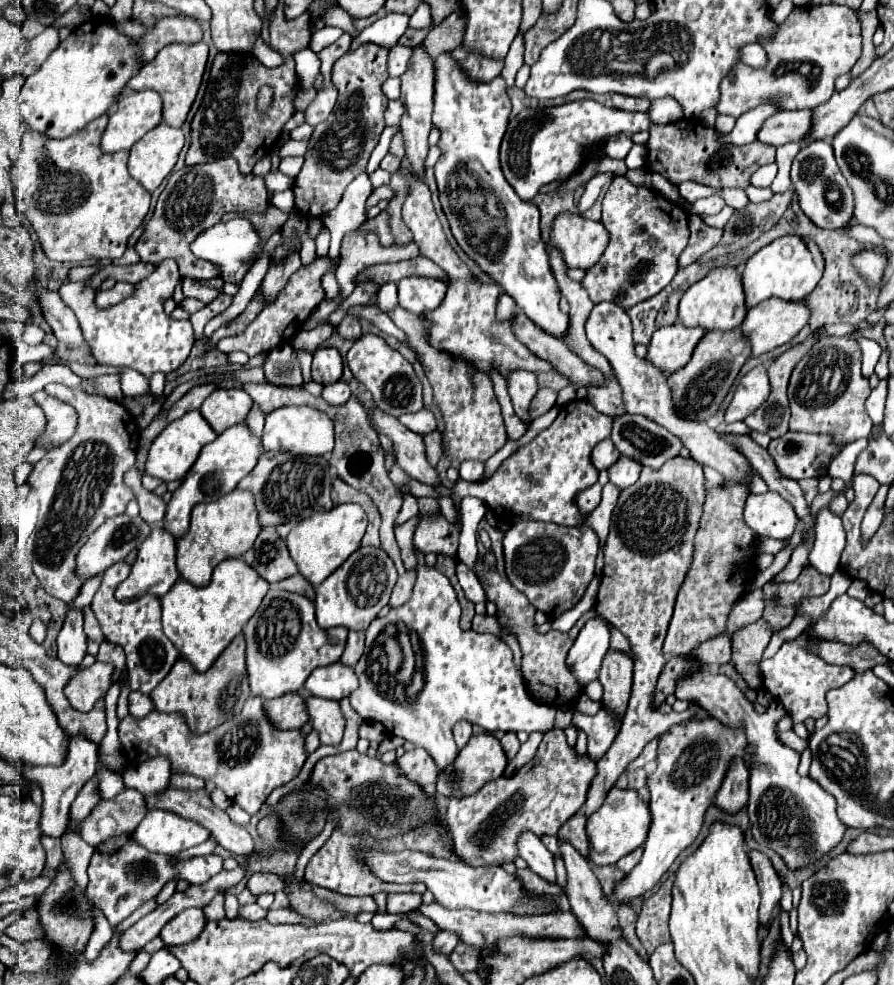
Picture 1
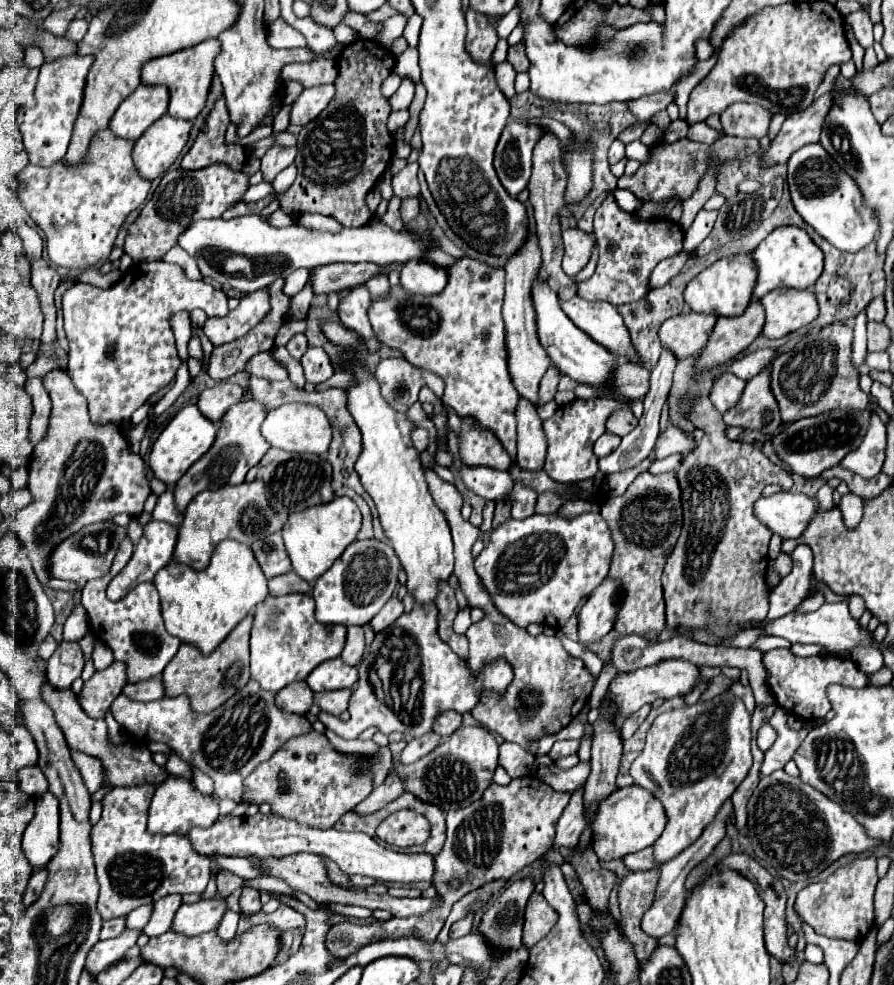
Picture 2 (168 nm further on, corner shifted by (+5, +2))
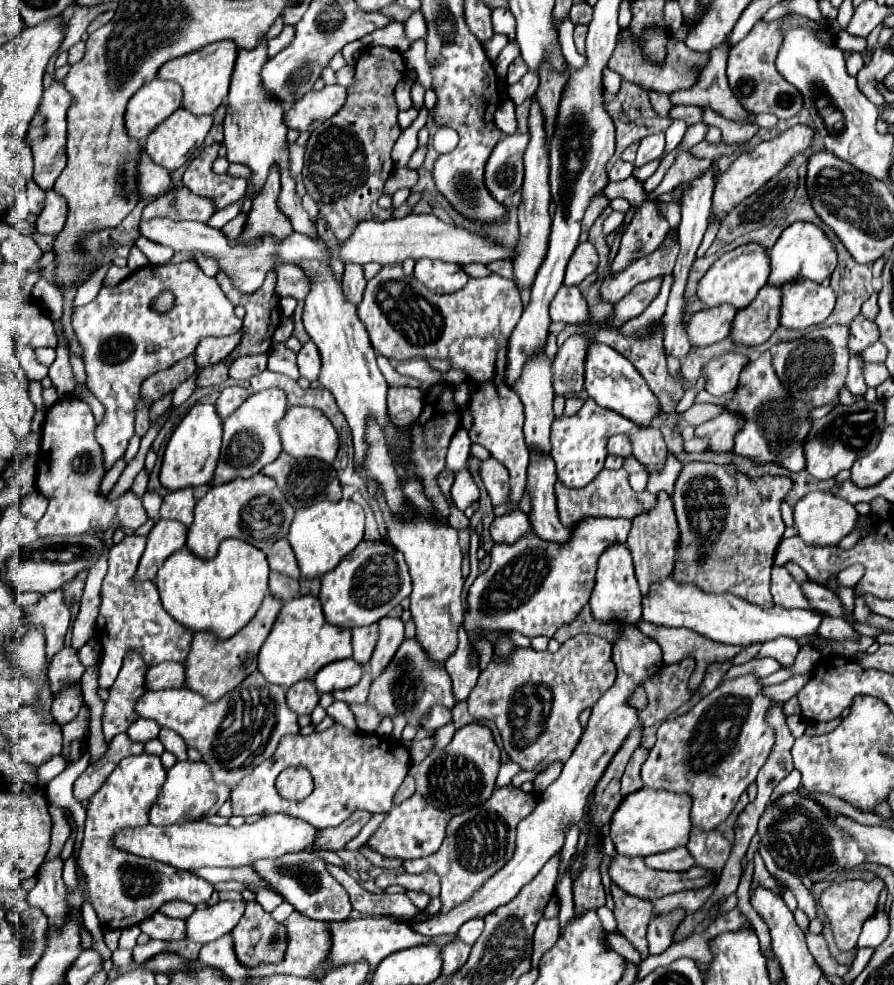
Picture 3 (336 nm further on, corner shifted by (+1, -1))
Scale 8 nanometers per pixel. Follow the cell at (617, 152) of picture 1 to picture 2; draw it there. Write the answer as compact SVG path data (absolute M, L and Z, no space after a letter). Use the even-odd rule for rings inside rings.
M614 140L612 146L610 146L610 150L608 150L608 162L616 164L622 158L624 158L624 144L620 140Z

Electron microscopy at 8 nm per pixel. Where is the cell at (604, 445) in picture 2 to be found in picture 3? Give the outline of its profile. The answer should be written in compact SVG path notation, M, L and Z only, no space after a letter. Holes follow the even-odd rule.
M614 435L614 437L608 441L608 453L620 455L620 457L630 457L630 455L632 455L630 437L628 437L628 435Z

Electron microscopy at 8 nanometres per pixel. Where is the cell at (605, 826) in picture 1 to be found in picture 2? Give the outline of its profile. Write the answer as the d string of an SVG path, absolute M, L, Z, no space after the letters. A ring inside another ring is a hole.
M628 786L614 790L600 802L596 816L592 818L592 850L600 860L616 860L626 854L652 846L664 830L666 816L660 802L640 786Z

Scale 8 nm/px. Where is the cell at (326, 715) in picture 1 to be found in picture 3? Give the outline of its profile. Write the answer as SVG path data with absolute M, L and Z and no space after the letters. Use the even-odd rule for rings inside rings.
M364 671L364 675L362 675L362 679L360 679L358 685L348 687L348 689L344 689L344 691L334 691L332 695L334 695L336 701L344 701L344 703L348 703L348 705L350 705L350 703L364 703L366 697L368 697L370 683L372 683L372 675L370 675L370 671Z

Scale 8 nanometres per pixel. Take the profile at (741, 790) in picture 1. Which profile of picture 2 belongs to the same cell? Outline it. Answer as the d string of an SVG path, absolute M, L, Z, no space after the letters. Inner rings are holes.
M728 798L728 800L722 804L722 808L718 810L718 814L714 816L714 820L704 828L702 836L700 836L692 846L688 846L684 852L680 852L680 856L676 856L676 858L672 858L668 864L662 864L662 866L660 866L662 880L660 880L660 884L658 884L658 892L656 892L656 900L654 900L652 908L644 914L644 920L642 920L644 932L648 932L650 936L660 938L660 936L670 934L670 932L676 928L676 920L680 918L680 908L684 906L684 892L686 892L686 888L684 888L684 878L686 878L686 874L690 872L690 868L692 868L694 864L698 864L700 860L704 860L704 858L714 850L714 846L724 838L724 834L726 834L726 824L730 822L732 812L734 812L732 798Z

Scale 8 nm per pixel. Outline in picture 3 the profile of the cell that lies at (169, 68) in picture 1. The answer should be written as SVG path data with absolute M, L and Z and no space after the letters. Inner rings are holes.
M218 41L212 45L206 45L198 51L192 51L188 55L182 55L180 59L172 59L168 61L162 69L160 69L160 79L170 79L182 85L184 89L184 109L202 115L202 113L214 113L220 103L224 101L224 97L228 95L228 87L230 87L230 77L234 71L234 63L236 63L236 55L238 55L238 47L234 41Z

